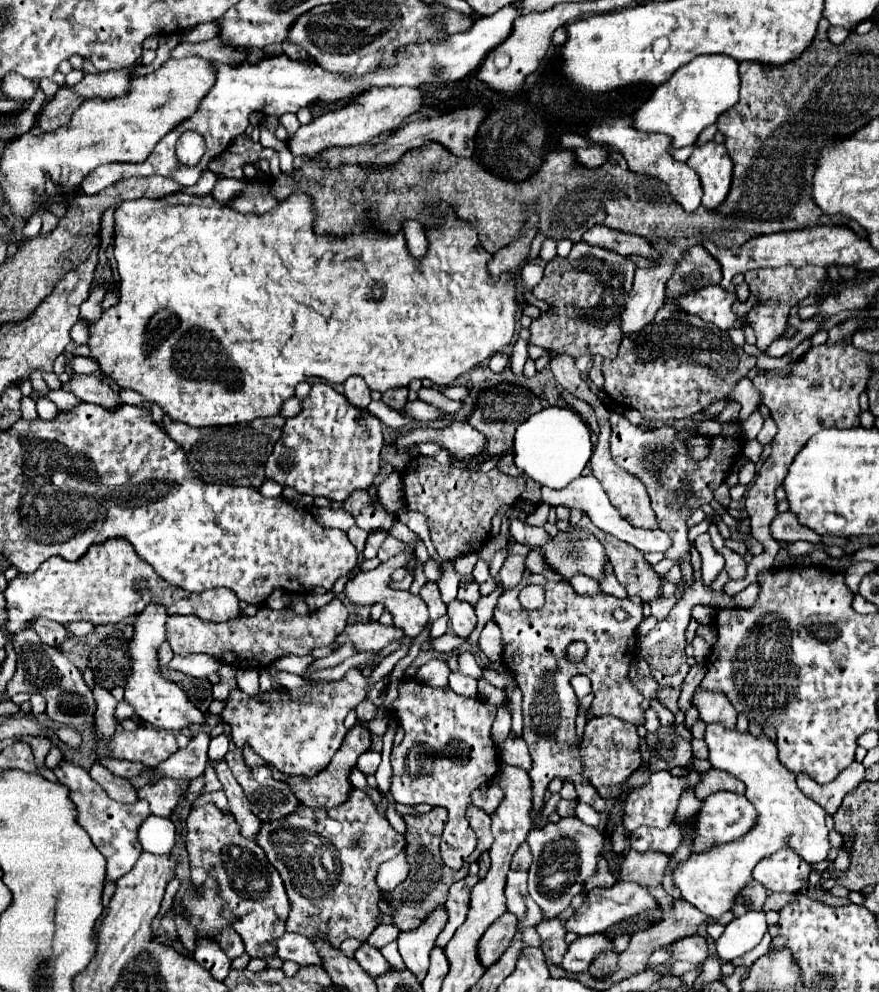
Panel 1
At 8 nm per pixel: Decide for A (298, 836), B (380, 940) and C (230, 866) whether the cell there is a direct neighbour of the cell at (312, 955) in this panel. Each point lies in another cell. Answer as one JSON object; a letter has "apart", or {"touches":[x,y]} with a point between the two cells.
{"A":{"touches":[299,934]},"B":"apart","C":{"touches":[277,943]}}

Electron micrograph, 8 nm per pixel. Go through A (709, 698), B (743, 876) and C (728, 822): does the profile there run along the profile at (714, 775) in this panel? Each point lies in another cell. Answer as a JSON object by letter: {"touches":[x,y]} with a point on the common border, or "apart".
{"A":"apart","B":{"touches":[733,776]},"C":{"touches":[723,790]}}

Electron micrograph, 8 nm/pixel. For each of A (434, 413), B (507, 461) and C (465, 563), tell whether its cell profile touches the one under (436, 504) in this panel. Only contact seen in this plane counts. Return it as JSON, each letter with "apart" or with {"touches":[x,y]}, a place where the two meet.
{"A":"apart","B":{"touches":[507,473]},"C":{"touches":[464,554]}}

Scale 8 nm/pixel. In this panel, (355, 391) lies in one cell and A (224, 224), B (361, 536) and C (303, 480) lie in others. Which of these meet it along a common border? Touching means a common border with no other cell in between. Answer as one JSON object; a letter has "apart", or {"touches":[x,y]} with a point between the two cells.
{"A":{"touches":[361,378]},"B":"apart","C":{"touches":[352,405]}}

